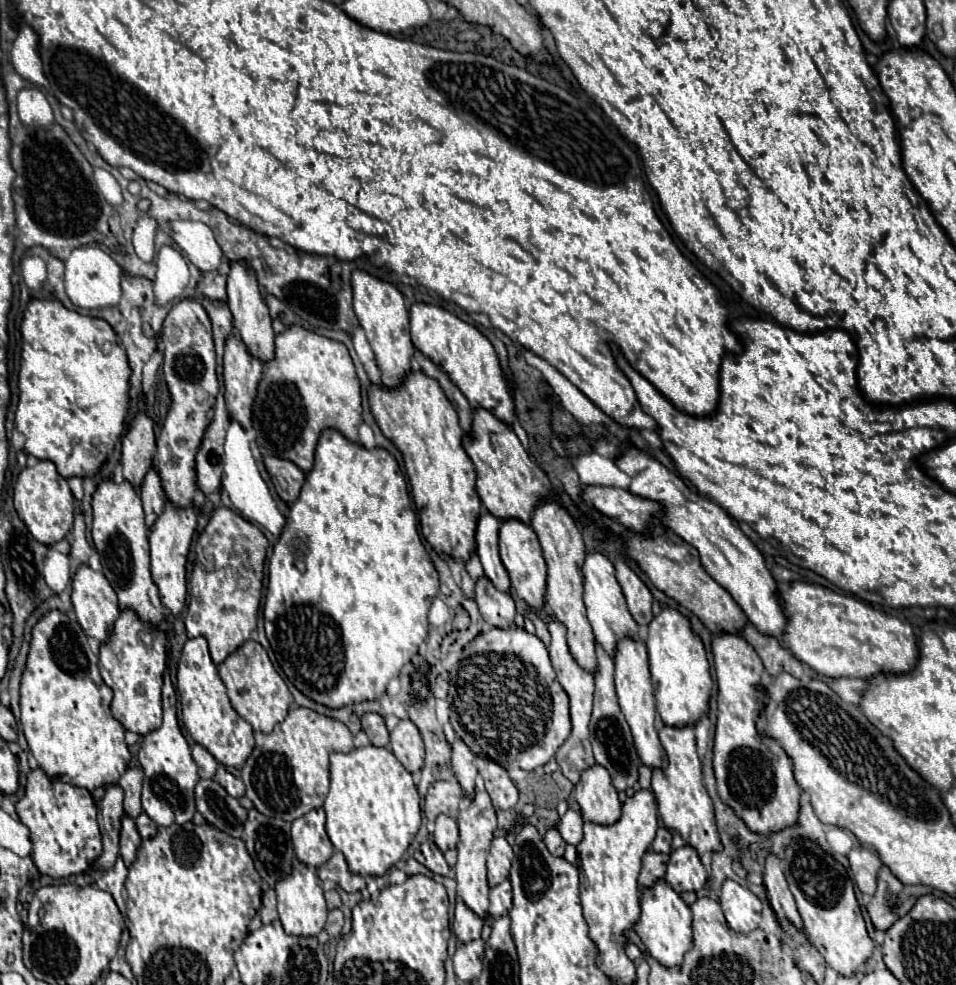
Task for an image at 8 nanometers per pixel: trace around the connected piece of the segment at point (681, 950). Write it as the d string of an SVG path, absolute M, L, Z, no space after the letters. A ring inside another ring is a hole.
M659 880L653 888L645 890L641 896L641 918L635 926L637 936L641 938L647 952L663 966L673 968L683 964L683 956L693 948L693 930L691 930L691 910L683 898L667 886L665 880Z

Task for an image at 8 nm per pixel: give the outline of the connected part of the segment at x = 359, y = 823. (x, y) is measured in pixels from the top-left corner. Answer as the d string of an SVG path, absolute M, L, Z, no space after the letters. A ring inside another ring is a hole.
M365 746L347 754L335 752L329 756L329 762L331 790L323 804L327 834L345 856L353 874L383 876L401 860L421 824L419 794L413 778L389 748Z

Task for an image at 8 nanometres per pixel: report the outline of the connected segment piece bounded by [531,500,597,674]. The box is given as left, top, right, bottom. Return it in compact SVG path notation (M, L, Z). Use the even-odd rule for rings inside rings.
M555 500L541 502L531 518L531 528L535 530L543 556L547 562L547 604L553 612L553 616L565 626L567 630L567 646L573 656L573 660L587 672L597 674L597 654L595 654L595 636L591 632L591 624L585 616L585 604L583 604L583 560L585 560L585 544L581 530L571 518L569 510L565 510Z

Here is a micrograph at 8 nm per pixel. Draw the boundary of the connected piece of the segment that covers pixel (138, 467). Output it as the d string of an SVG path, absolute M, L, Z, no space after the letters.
M137 414L127 436L123 436L123 476L135 488L141 488L145 474L153 466L155 456L155 434L153 420L145 414Z

